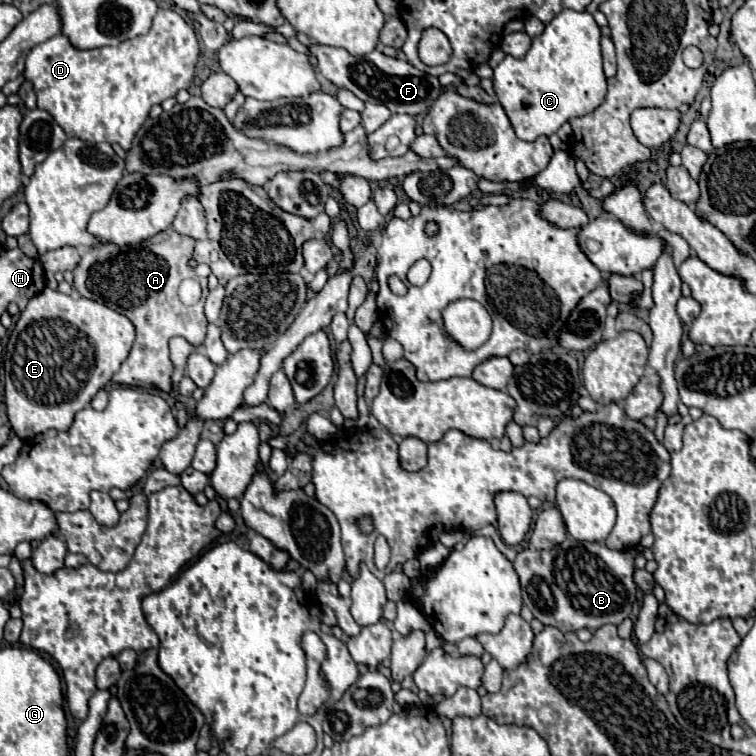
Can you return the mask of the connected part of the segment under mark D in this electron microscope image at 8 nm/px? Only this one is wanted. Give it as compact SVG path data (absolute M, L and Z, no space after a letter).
M159 8L147 34L125 40L115 48L77 50L69 46L65 36L53 36L27 54L23 76L33 84L37 108L49 112L67 136L119 144L129 152L151 106L189 88L197 58L199 44L193 26L175 10Z

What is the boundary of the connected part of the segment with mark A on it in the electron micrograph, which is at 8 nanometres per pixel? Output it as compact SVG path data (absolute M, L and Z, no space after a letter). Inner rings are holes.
M169 228L141 244L127 246L123 250L113 248L113 244L95 244L83 254L79 266L73 270L73 286L83 298L113 308L115 312L127 316L137 328L137 338L131 346L131 352L121 364L119 372L113 376L113 382L139 388L157 386L163 392L171 392L169 378L175 368L169 358L169 340L173 336L181 336L191 346L203 344L207 330L203 302L209 290L207 278L199 278L187 264L193 254L193 246L193 238L183 234L177 236L177 232ZM185 278L197 280L203 288L203 298L195 306L185 306L177 296L177 288Z

